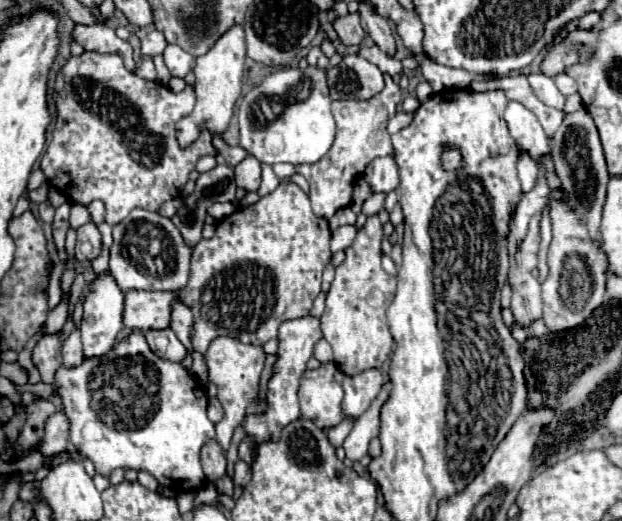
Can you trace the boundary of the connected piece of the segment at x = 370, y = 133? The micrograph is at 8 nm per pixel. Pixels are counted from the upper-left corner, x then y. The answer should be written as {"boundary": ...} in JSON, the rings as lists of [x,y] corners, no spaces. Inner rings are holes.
{"boundary":[[[383,74],[385,78],[385,90],[371,96],[369,100],[337,100],[333,102],[333,116],[337,122],[337,136],[323,160],[315,164],[303,164],[297,166],[297,172],[301,172],[311,182],[311,206],[317,216],[331,218],[339,208],[349,206],[351,194],[353,194],[353,182],[359,178],[365,170],[365,166],[377,158],[387,156],[393,152],[389,146],[389,134],[385,130],[387,120],[395,114],[397,104],[401,100],[401,90],[393,82],[389,74]]]}

